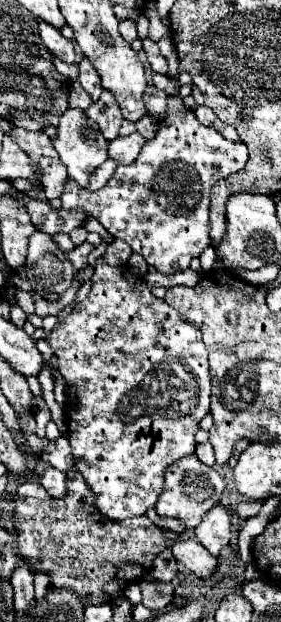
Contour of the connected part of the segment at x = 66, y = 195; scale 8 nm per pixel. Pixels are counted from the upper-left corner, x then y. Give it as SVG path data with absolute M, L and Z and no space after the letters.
M181 96L169 98L167 116L159 122L159 132L153 140L147 140L137 160L129 166L117 166L113 178L97 192L77 186L77 182L69 180L65 184L65 192L61 194L61 202L65 210L83 208L89 216L97 218L105 230L113 238L125 240L133 252L141 254L149 266L159 272L173 274L179 270L187 270L189 262L197 258L207 246L209 240L209 194L217 180L227 178L229 174L241 170L247 164L247 148L243 142L225 140L215 128L203 126L195 114L185 108Z

